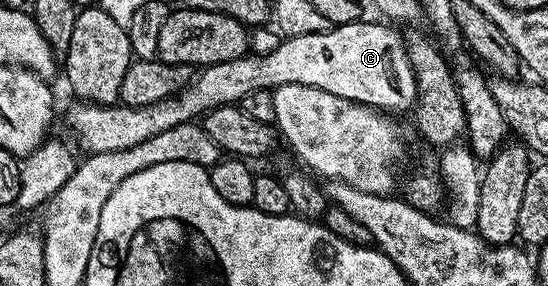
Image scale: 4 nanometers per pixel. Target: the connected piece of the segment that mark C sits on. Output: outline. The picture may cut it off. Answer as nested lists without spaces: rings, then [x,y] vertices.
[[[361,19],[354,23],[346,23],[345,25],[333,25],[326,31],[322,31],[318,35],[298,35],[297,37],[286,37],[281,40],[281,43],[274,51],[269,54],[254,54],[249,52],[238,59],[230,59],[230,63],[214,63],[213,65],[203,66],[193,76],[192,80],[180,90],[175,93],[173,97],[162,99],[158,103],[152,103],[150,107],[130,107],[123,103],[114,105],[90,105],[87,103],[76,103],[76,106],[68,113],[68,125],[72,128],[72,133],[76,136],[75,144],[85,150],[85,154],[91,155],[93,153],[105,153],[106,151],[122,151],[126,147],[134,147],[137,143],[142,143],[145,139],[150,139],[150,135],[158,135],[161,131],[168,131],[170,127],[178,127],[179,125],[187,125],[195,122],[197,119],[203,118],[204,114],[209,113],[212,109],[217,109],[223,105],[235,105],[242,99],[242,95],[250,95],[250,91],[262,91],[263,89],[277,89],[280,85],[305,85],[306,87],[318,87],[322,91],[330,91],[330,95],[338,95],[347,101],[356,101],[359,105],[370,105],[372,108],[379,111],[392,111],[388,109],[408,109],[411,110],[416,103],[416,80],[414,79],[414,71],[410,67],[410,59],[408,58],[408,49],[404,46],[403,36],[398,32],[395,33],[393,26],[388,23],[379,25],[376,21],[367,21]]]

